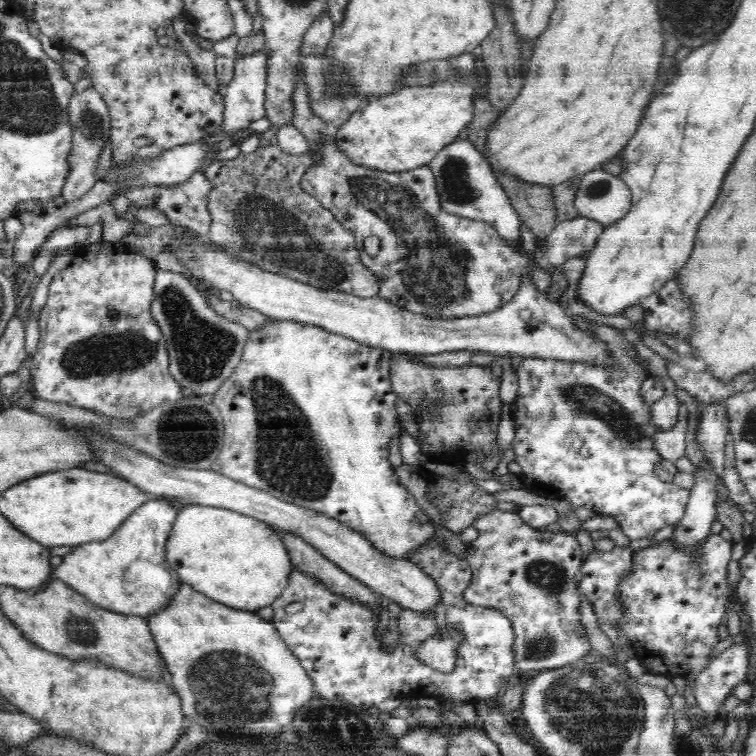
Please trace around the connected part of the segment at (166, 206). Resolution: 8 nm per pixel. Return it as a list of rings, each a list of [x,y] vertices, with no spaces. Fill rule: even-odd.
[[[203,172],[192,174],[188,180],[177,185],[148,185],[145,187],[132,187],[124,192],[131,204],[142,208],[160,210],[168,217],[172,225],[189,228],[197,232],[199,236],[208,237],[211,227],[211,216],[207,210],[207,196],[211,191],[211,182],[204,177]]]

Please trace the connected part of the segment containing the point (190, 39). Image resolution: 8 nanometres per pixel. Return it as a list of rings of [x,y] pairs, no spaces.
[[[185,15],[174,17],[169,24],[175,32],[175,38],[180,41],[182,48],[187,52],[188,58],[195,64],[197,75],[216,92],[222,92],[224,86],[219,86],[216,78],[215,58],[218,56],[213,50],[204,50],[198,39],[186,31],[189,19]]]

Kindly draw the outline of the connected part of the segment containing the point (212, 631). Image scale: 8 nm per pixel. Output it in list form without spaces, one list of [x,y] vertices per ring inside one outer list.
[[[179,582],[168,606],[146,620],[160,656],[172,675],[173,688],[181,700],[181,710],[200,728],[206,727],[219,733],[242,730],[278,734],[294,722],[298,709],[316,696],[304,667],[287,648],[275,625],[260,618],[257,613],[229,608],[196,592],[192,585]]]

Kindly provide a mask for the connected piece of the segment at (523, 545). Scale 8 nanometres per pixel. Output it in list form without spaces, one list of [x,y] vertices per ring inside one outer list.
[[[499,509],[476,517],[473,527],[478,530],[479,535],[467,545],[465,554],[472,569],[471,586],[465,592],[465,599],[469,603],[500,611],[510,620],[515,635],[513,652],[517,670],[566,667],[566,664],[580,662],[580,658],[590,654],[590,642],[576,634],[576,628],[582,626],[580,596],[583,596],[576,586],[576,574],[583,563],[576,534],[557,528],[535,529],[524,522],[518,512]]]

